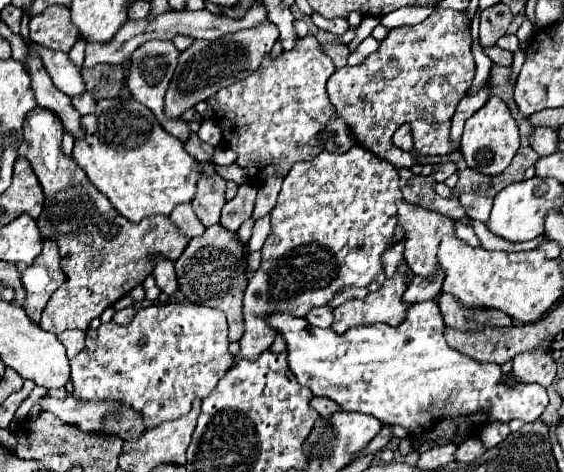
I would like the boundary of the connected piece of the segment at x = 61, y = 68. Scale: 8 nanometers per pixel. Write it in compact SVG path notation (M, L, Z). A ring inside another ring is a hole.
M32 44L32 48L34 48L36 56L42 60L46 72L50 74L50 78L54 80L58 90L62 90L70 98L78 96L86 90L80 70L74 66L74 62L70 60L70 56L66 52L56 52L56 50L50 50L44 46L36 46L36 44Z

